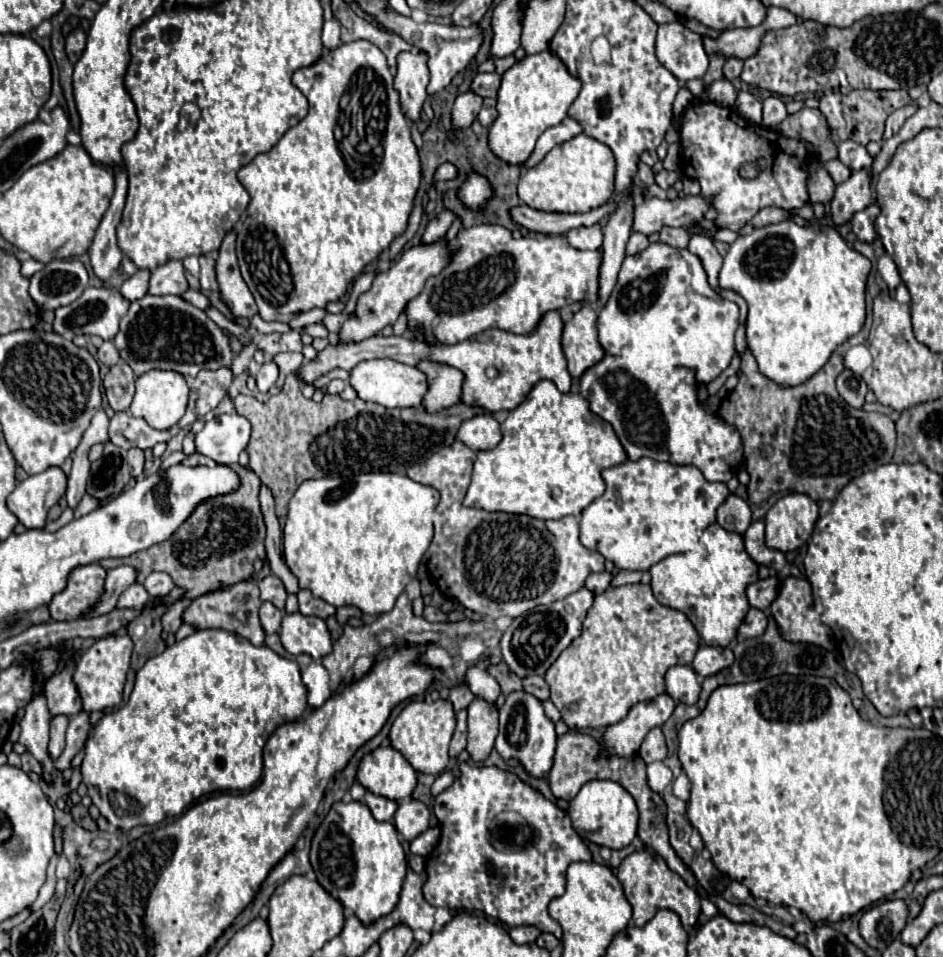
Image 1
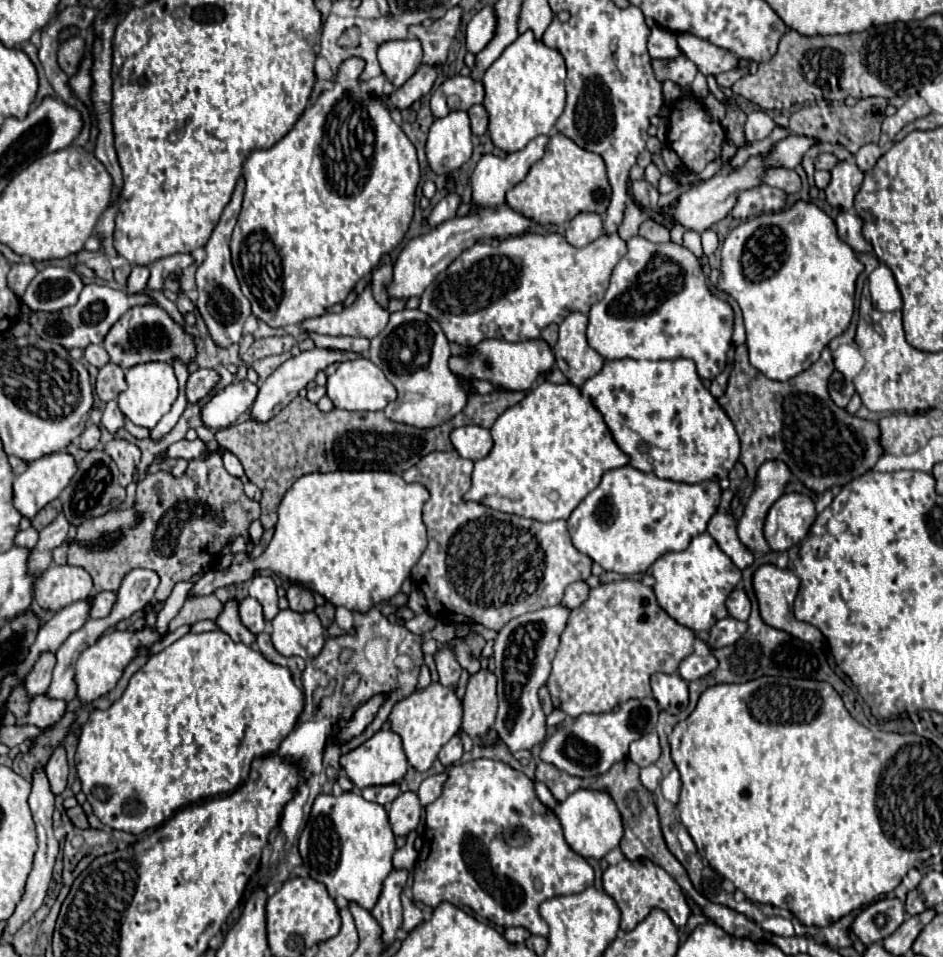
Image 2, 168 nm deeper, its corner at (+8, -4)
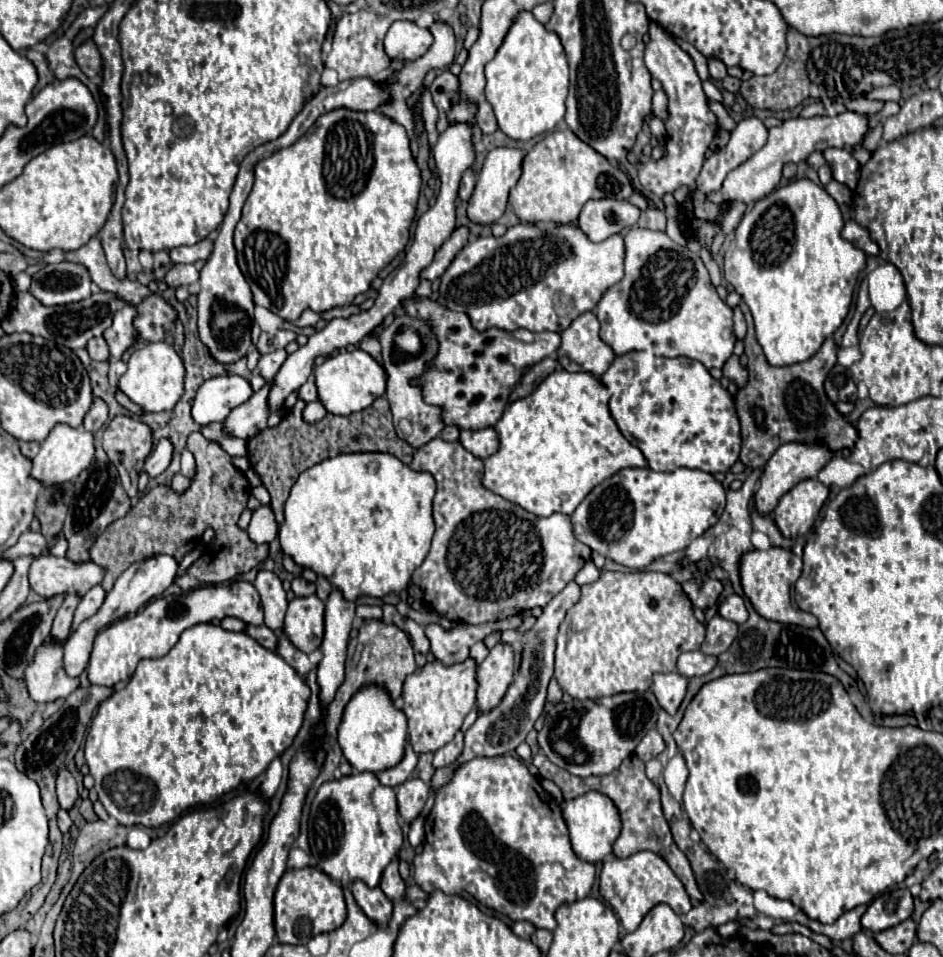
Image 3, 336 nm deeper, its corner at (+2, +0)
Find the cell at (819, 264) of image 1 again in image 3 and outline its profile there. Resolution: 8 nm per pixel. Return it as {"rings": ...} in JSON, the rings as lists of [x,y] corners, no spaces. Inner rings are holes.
{"rings":[[[793,179],[785,187],[775,189],[759,199],[749,213],[743,215],[731,245],[725,253],[725,279],[749,305],[755,321],[757,339],[771,365],[801,363],[815,355],[827,335],[843,323],[853,299],[857,275],[865,269],[867,255],[841,237],[845,221],[829,193],[811,179]]]}

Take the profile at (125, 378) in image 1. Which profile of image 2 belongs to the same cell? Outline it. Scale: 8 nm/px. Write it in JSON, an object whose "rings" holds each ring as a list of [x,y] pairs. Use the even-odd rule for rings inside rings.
{"rings":[[[107,363],[105,367],[99,369],[99,375],[97,375],[97,383],[95,383],[95,389],[97,389],[97,395],[103,403],[109,403],[113,399],[119,397],[119,393],[123,393],[127,387],[125,383],[125,371],[115,365],[115,363]]]}

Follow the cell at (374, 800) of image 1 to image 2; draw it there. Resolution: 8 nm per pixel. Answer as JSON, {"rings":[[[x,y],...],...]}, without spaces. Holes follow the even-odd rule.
{"rings":[[[385,785],[385,787],[367,787],[367,789],[363,789],[363,797],[367,801],[373,801],[373,803],[381,805],[381,807],[387,807],[397,797],[397,793],[401,793],[399,785]]]}

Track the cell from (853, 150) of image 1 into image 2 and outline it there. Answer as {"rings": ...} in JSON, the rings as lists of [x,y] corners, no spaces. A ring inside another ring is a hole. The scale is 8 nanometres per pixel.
{"rings":[[[821,153],[821,155],[817,157],[817,161],[815,161],[815,167],[817,167],[817,169],[827,169],[827,171],[831,171],[837,163],[839,163],[839,159],[837,159],[835,153]]]}

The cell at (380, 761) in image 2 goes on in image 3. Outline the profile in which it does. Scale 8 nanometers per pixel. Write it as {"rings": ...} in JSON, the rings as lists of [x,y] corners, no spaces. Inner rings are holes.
{"rings":[[[363,685],[347,703],[343,719],[339,723],[339,745],[345,759],[357,771],[379,773],[387,767],[395,767],[403,759],[407,741],[407,717],[391,701],[389,691],[383,685]]]}

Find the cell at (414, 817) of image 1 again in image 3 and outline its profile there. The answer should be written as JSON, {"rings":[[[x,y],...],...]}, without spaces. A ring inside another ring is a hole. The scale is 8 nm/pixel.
{"rings":[[[411,777],[397,787],[399,813],[405,817],[407,823],[411,823],[421,813],[427,797],[429,797],[429,785],[417,777]]]}

